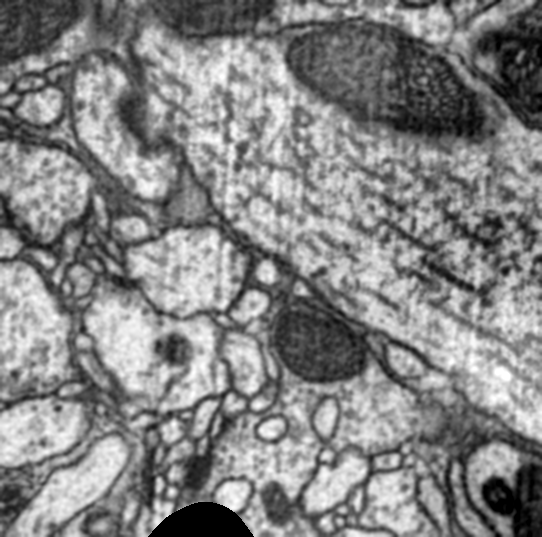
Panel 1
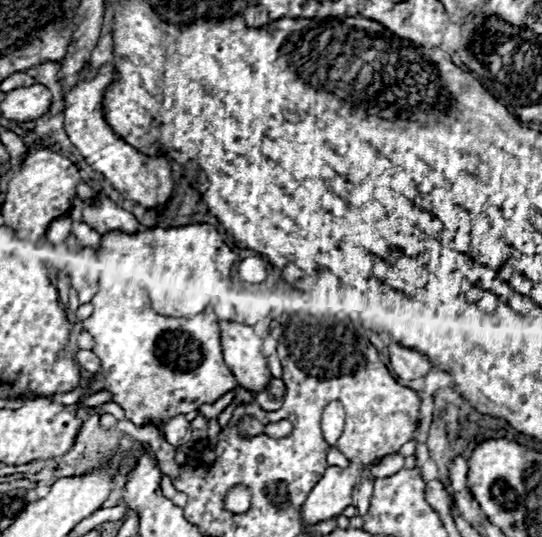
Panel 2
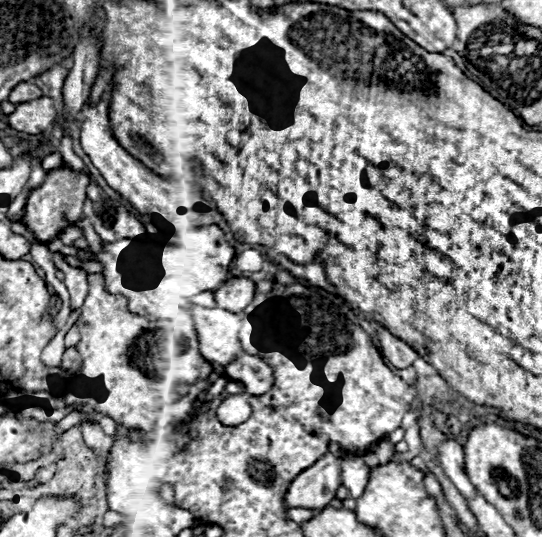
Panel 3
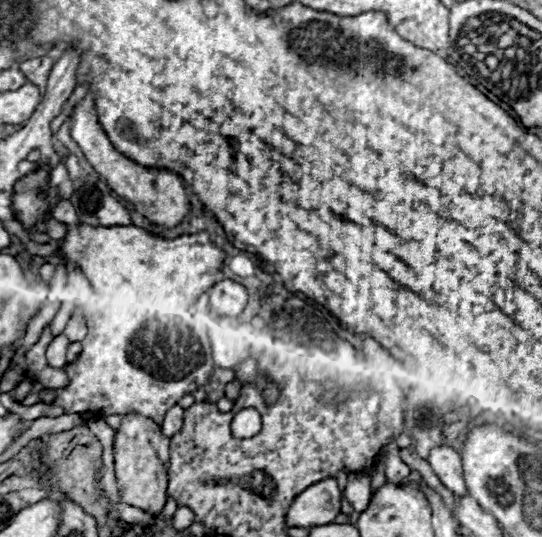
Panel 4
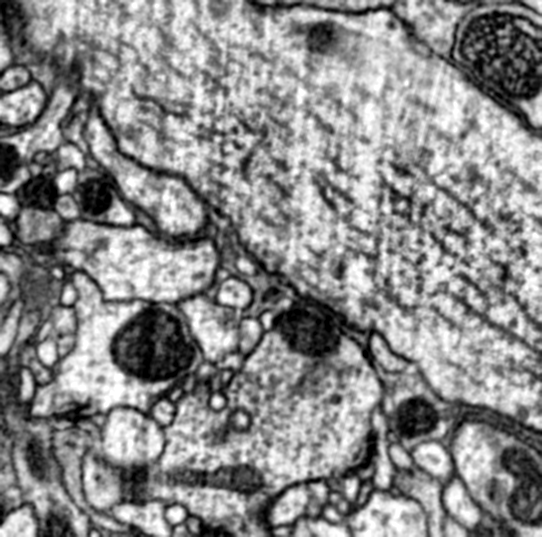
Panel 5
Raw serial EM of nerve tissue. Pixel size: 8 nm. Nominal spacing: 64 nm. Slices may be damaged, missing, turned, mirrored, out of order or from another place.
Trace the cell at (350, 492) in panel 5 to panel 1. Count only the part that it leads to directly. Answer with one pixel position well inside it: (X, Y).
(358, 500)

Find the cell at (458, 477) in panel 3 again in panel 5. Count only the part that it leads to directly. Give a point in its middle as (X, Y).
(432, 456)

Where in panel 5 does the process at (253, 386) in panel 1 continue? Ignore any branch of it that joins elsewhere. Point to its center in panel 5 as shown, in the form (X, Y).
(216, 328)

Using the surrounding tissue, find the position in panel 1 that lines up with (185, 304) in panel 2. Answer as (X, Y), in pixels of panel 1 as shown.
(176, 305)

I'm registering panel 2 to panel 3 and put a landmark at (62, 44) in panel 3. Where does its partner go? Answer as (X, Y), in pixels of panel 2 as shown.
(52, 32)

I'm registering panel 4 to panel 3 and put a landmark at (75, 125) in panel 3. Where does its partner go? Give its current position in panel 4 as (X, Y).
(62, 114)

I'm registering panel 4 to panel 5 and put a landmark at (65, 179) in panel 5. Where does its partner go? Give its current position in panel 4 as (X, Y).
(57, 178)

